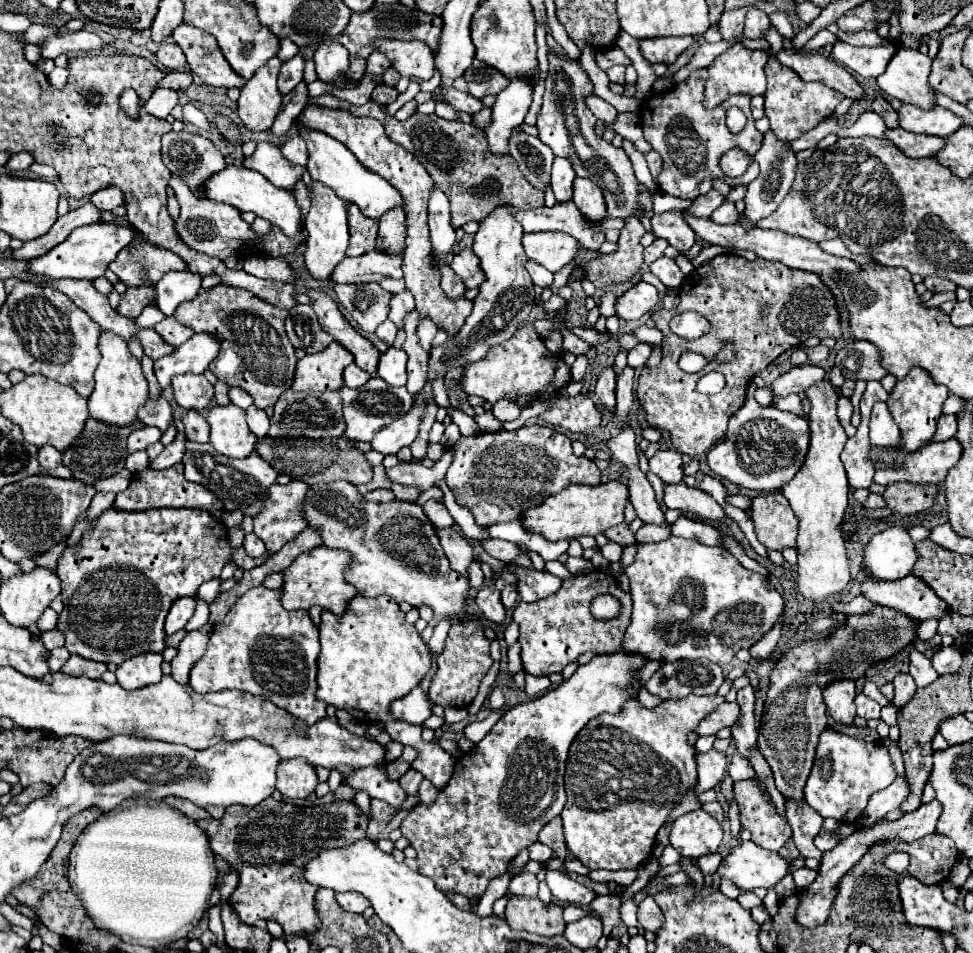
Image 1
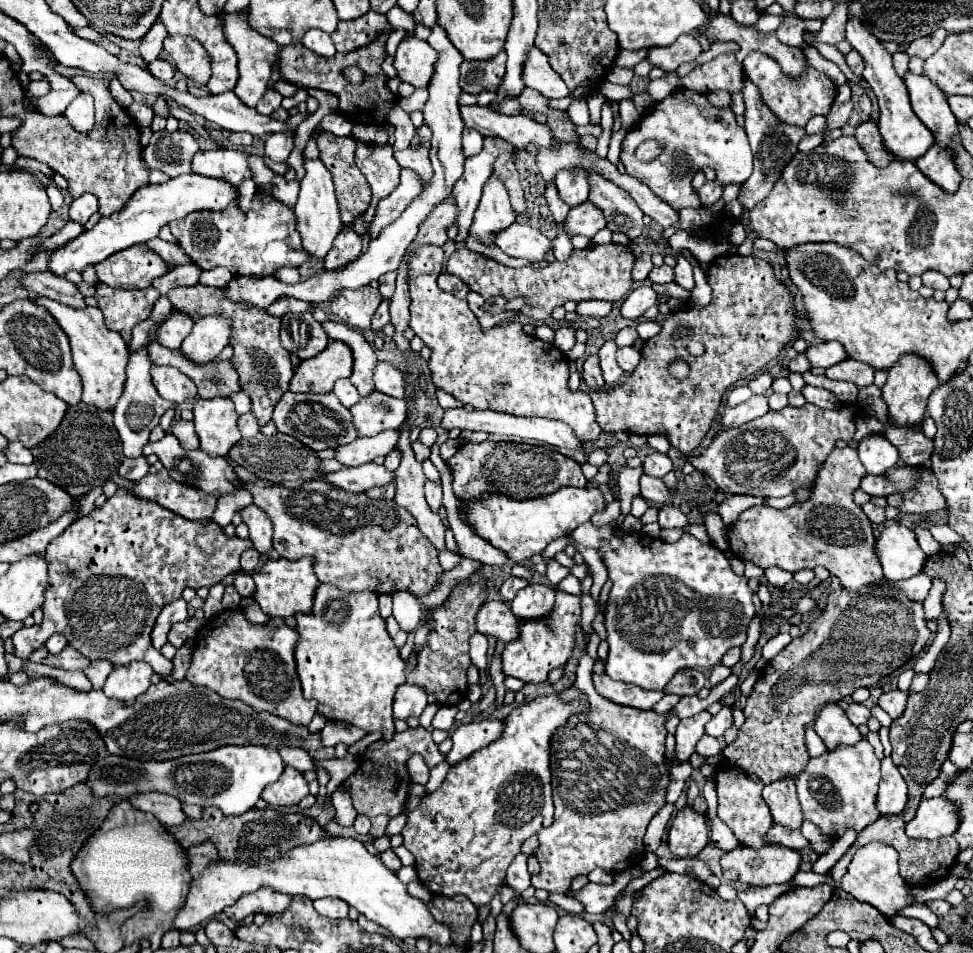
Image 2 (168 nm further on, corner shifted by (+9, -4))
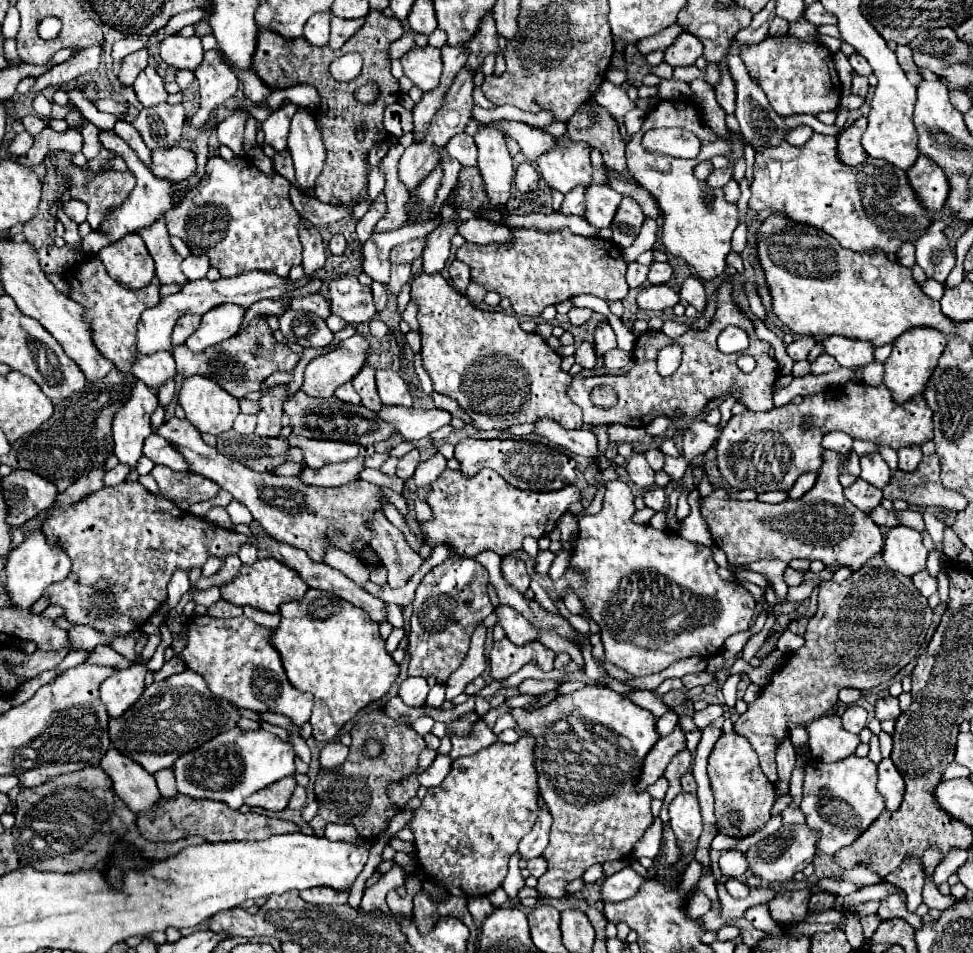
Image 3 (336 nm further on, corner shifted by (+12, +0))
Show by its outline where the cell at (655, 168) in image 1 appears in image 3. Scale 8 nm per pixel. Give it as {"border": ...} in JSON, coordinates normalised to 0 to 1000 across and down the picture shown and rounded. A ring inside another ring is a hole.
{"border":[[[668,135],[660,142],[660,152],[672,161],[705,167],[713,167],[719,161],[717,144],[705,135]]]}

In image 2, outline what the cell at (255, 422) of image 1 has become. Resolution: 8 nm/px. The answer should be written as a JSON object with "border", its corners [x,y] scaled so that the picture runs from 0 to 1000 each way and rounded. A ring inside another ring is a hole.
{"border":[[[252,433],[246,438],[246,452],[250,459],[262,459],[266,454],[266,444],[260,433]]]}

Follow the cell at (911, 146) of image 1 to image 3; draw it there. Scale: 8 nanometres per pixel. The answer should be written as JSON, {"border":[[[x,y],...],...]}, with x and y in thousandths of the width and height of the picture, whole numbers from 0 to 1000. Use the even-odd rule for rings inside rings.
{"border":[[[884,123],[861,142],[861,165],[865,165],[865,169],[869,173],[884,173],[892,167],[892,161],[888,158],[886,150],[884,150],[886,140],[890,137],[890,129],[892,127],[888,123]]]}

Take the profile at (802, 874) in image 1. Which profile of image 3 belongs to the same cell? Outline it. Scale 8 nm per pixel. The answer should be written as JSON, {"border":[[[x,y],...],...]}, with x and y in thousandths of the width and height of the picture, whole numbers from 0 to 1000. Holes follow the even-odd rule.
{"border":[[[888,906],[886,908],[880,908],[876,912],[869,912],[863,922],[880,929],[882,933],[888,933],[892,929],[900,929],[900,927],[906,927],[909,924],[906,918],[902,918],[894,908],[888,908]]]}

